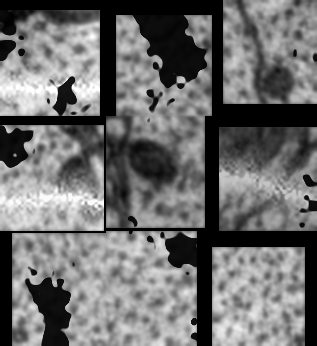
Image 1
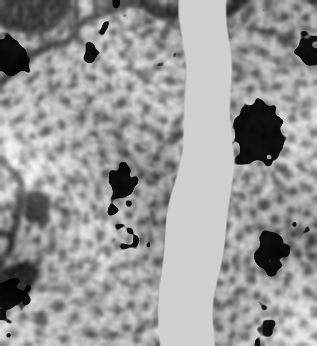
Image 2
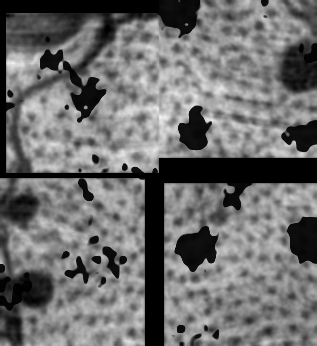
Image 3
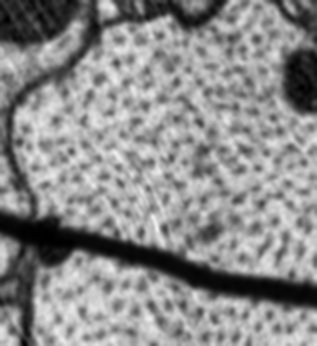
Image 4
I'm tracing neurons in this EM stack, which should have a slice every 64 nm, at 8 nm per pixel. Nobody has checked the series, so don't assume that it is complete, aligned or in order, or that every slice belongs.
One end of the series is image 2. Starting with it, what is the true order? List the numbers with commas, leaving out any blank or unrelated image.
2, 4, 3, 1

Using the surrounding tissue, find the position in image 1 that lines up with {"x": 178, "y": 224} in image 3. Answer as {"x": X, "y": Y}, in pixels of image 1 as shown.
{"x": 265, "y": 340}

